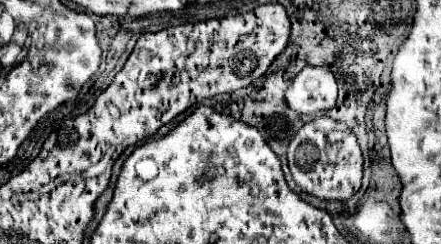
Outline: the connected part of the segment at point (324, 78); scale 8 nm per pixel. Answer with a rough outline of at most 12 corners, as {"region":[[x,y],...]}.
{"region":[[304,67],[284,93],[302,115],[332,109],[328,67]]}

